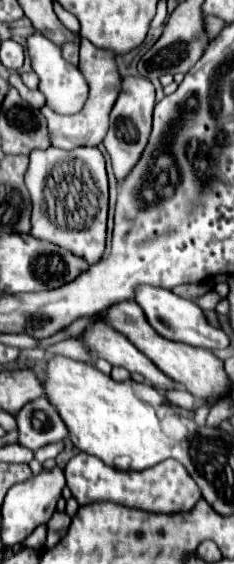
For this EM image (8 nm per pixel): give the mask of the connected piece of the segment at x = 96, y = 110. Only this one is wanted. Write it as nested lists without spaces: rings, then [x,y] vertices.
[[[82,38],[82,42],[80,42],[80,70],[82,70],[86,82],[90,82],[90,96],[88,96],[84,108],[70,116],[62,116],[62,114],[54,112],[52,108],[40,110],[48,120],[50,142],[56,148],[74,150],[78,146],[98,146],[108,132],[108,114],[110,114],[110,110],[118,98],[118,92],[122,88],[122,78],[118,72],[116,56],[110,50],[98,50],[86,38]]]

